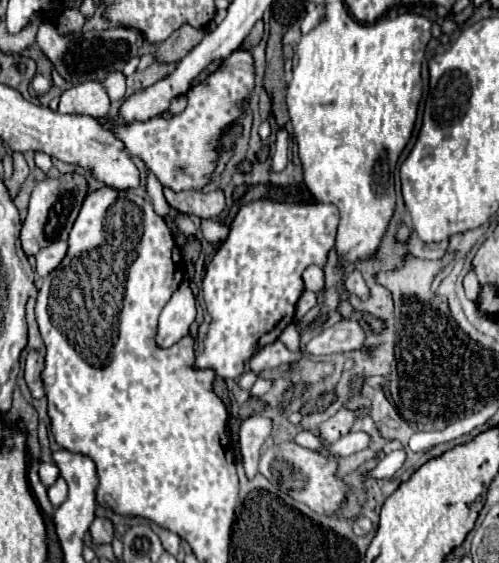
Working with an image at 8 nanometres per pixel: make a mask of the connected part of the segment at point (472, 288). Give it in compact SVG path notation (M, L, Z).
M470 270L464 276L464 292L466 292L466 298L470 298L472 302L474 302L474 296L478 296L478 278L476 278L474 270Z

